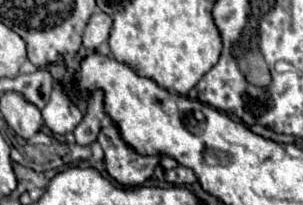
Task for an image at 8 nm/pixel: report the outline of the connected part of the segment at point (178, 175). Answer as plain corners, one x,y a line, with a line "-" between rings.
176,167
176,169
166,171
166,179
168,179
172,185
190,185
190,183
196,181
196,175
194,175
192,169
188,169
188,167

